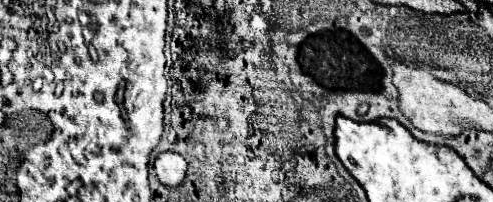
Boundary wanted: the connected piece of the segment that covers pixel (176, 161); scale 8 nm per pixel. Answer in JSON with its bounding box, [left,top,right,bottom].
[153,151,187,185]

